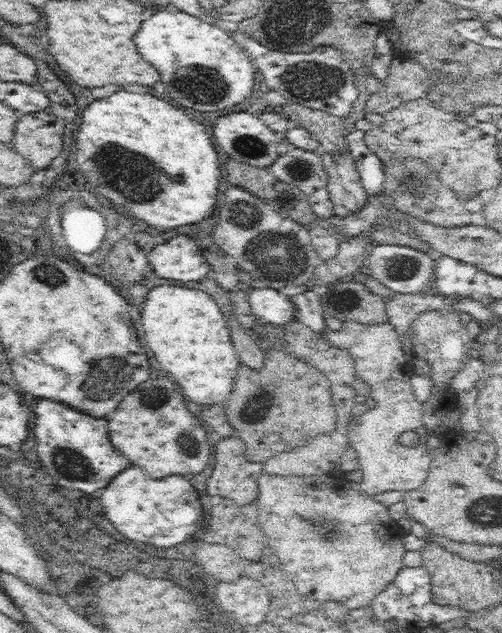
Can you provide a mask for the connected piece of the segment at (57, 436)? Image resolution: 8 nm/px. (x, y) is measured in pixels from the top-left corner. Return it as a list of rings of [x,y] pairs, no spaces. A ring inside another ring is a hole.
[[[41,397],[35,405],[35,451],[43,465],[47,465],[49,475],[67,487],[77,487],[81,491],[97,491],[107,485],[111,475],[127,467],[127,457],[119,455],[107,437],[107,421],[101,417],[91,417],[89,413],[77,411],[55,399]]]

